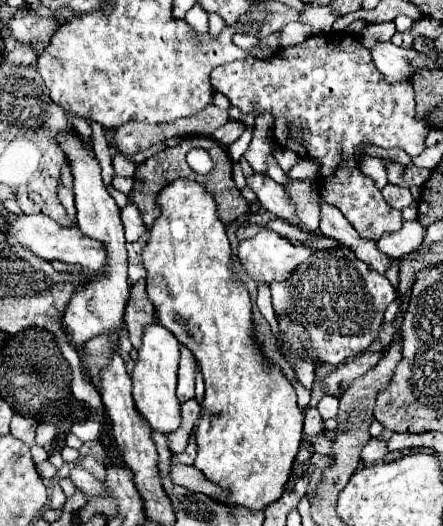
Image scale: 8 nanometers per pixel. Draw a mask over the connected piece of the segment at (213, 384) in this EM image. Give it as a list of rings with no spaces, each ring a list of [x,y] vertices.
[[[177,178],[173,180],[169,186],[165,186],[159,196],[157,196],[157,206],[161,210],[161,216],[155,220],[155,224],[151,226],[149,230],[149,240],[147,240],[147,246],[143,248],[143,264],[145,264],[145,270],[147,270],[147,294],[149,294],[149,300],[153,302],[153,306],[157,308],[157,320],[175,334],[175,338],[185,344],[193,356],[197,358],[197,362],[201,364],[201,372],[203,372],[203,378],[205,378],[205,400],[203,400],[203,416],[201,416],[201,422],[197,426],[197,456],[195,456],[195,468],[203,472],[203,476],[217,484],[221,490],[227,490],[229,494],[223,496],[223,498],[217,498],[213,496],[213,500],[225,504],[225,506],[245,506],[249,510],[263,510],[265,506],[269,506],[271,502],[279,500],[283,490],[285,490],[285,484],[291,476],[291,466],[293,466],[293,460],[299,452],[299,444],[301,444],[301,438],[303,438],[303,414],[299,412],[297,408],[297,394],[293,390],[293,386],[289,384],[289,380],[283,376],[283,372],[275,366],[269,366],[261,352],[257,350],[255,346],[255,340],[253,340],[253,324],[251,324],[251,302],[249,302],[249,294],[245,290],[245,286],[239,282],[239,280],[233,280],[233,272],[231,272],[231,246],[229,246],[229,240],[227,240],[227,234],[225,234],[225,224],[219,220],[217,216],[217,202],[215,198],[205,190],[205,186],[201,186],[199,182],[195,180],[189,180],[189,178]]]

